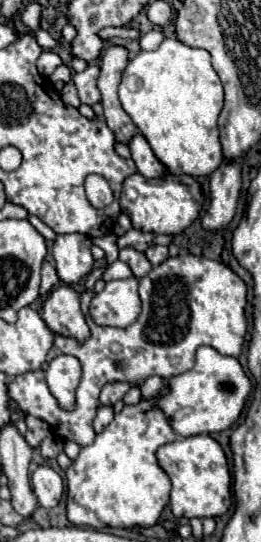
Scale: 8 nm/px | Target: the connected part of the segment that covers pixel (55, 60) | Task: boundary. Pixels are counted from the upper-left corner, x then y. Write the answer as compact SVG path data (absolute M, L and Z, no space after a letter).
M43 52L37 60L37 68L41 74L51 74L61 64L61 58L55 52Z

